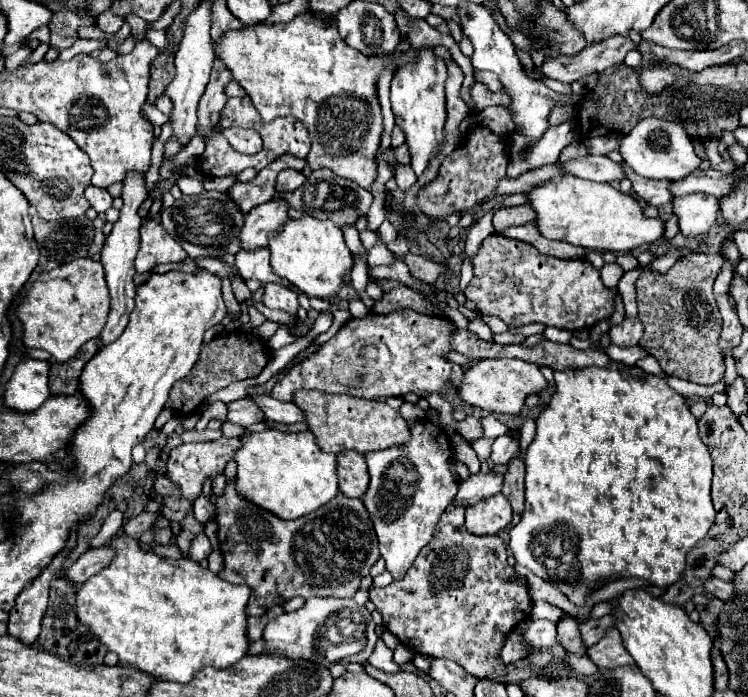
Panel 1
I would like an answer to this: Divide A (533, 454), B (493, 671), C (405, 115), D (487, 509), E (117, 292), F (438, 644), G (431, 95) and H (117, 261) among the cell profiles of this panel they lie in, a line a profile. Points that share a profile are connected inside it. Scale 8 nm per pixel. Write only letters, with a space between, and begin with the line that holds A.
A
B F
C G
D
E H

